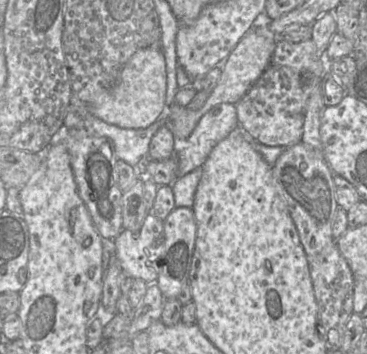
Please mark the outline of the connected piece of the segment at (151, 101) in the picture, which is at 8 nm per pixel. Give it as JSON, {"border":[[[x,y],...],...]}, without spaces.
{"border":[[[161,46],[139,49],[124,65],[118,81],[107,93],[89,106],[89,111],[103,122],[120,128],[146,129],[164,111],[167,89],[165,56]]]}

